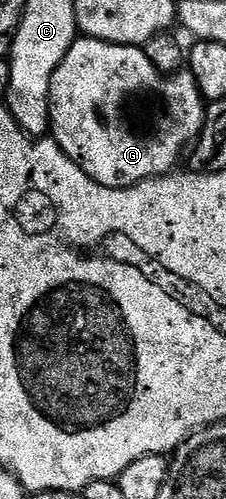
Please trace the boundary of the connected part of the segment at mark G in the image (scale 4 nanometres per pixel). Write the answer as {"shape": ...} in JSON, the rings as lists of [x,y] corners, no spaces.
{"shape":[[[79,36],[74,46],[64,55],[60,67],[56,69],[56,75],[52,77],[52,91],[50,92],[50,133],[52,140],[65,151],[67,157],[71,157],[92,180],[104,187],[113,189],[127,189],[141,181],[147,181],[153,177],[165,177],[167,173],[173,173],[179,168],[178,160],[197,141],[202,124],[206,118],[207,102],[201,91],[196,87],[196,79],[189,71],[183,71],[173,75],[167,75],[156,71],[152,67],[152,59],[148,59],[145,48],[136,45],[113,45],[111,41],[101,41],[95,37]]]}

